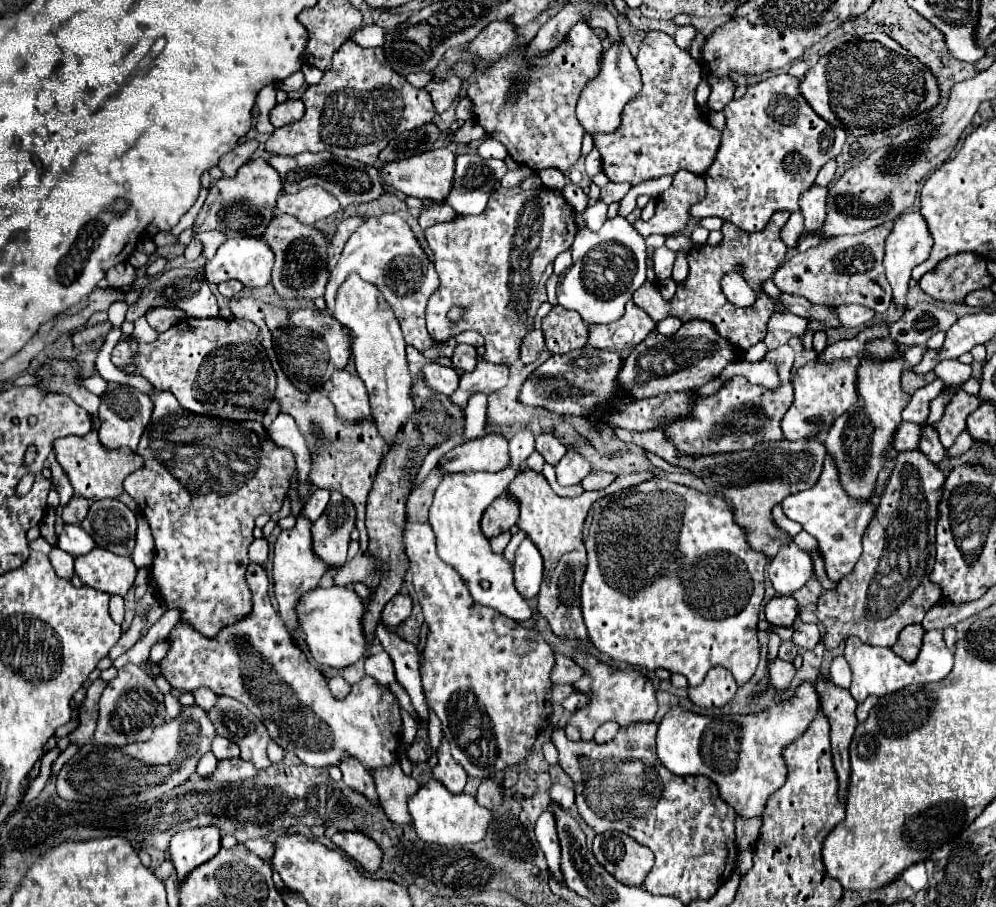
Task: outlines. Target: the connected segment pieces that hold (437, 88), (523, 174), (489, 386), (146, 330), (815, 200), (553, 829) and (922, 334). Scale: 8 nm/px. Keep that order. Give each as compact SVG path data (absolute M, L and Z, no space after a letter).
M445 78L445 80L437 80L437 82L429 82L425 86L425 90L431 94L435 110L443 112L457 98L457 92L461 90L461 82L457 78Z
M521 166L521 168L517 168L517 170L507 172L507 174L503 176L503 180L501 180L501 186L503 186L503 188L515 188L515 186L521 186L521 182L523 182L525 178L529 178L531 174L533 174L533 170L529 170L527 166Z
M481 360L473 372L461 376L459 388L449 398L455 406L465 410L467 400L475 392L493 394L507 384L507 378L509 378L509 368L507 366L495 366L495 364L489 364L489 362Z
M139 318L139 320L135 322L133 334L123 336L121 340L127 340L127 342L153 342L155 336L157 336L157 332L147 324L147 320L145 320L145 318Z
M811 186L803 198L799 200L801 204L801 214L805 218L805 230L807 232L817 232L821 230L825 222L825 198L827 198L827 188L821 186Z
M545 810L545 812L539 816L539 820L537 820L537 824L535 824L535 834L537 834L537 840L539 840L541 850L545 852L551 878L553 878L557 884L565 884L565 882L563 882L563 874L561 874L561 870L559 870L561 846L559 846L559 838L557 838L557 822L555 822L555 816L551 814L551 810Z
M921 302L913 308L907 308L907 312L891 324L889 338L905 346L925 346L925 342L935 332L949 330L949 326L955 324L955 320L957 314L953 310Z

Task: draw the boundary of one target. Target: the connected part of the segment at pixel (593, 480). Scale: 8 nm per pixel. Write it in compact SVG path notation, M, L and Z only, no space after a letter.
M591 472L587 478L583 478L581 486L585 490L601 490L605 486L609 486L615 480L615 474L611 472Z

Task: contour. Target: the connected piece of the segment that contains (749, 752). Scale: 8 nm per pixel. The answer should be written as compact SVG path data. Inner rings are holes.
M805 682L797 688L793 700L773 704L771 710L751 714L751 716L725 716L725 718L717 720L717 718L699 716L699 714L693 714L687 710L683 714L683 708L675 706L665 714L665 718L659 724L657 758L667 770L671 770L677 776L707 776L707 778L711 778L711 782L717 784L721 798L729 806L733 806L737 814L749 816L749 818L761 816L769 794L779 790L787 776L787 766L781 758L781 750L807 730L807 726L811 724L811 720L817 714L817 708L819 708L819 696L811 688L809 682Z

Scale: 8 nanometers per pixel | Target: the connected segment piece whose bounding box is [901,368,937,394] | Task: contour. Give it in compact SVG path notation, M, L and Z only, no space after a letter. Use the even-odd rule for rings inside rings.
M905 368L905 370L903 370L903 374L901 374L901 386L903 386L903 390L905 390L905 392L913 394L913 392L915 392L915 390L919 390L921 386L925 386L925 384L933 382L935 378L937 378L937 376L935 376L935 372L915 374L911 368Z

